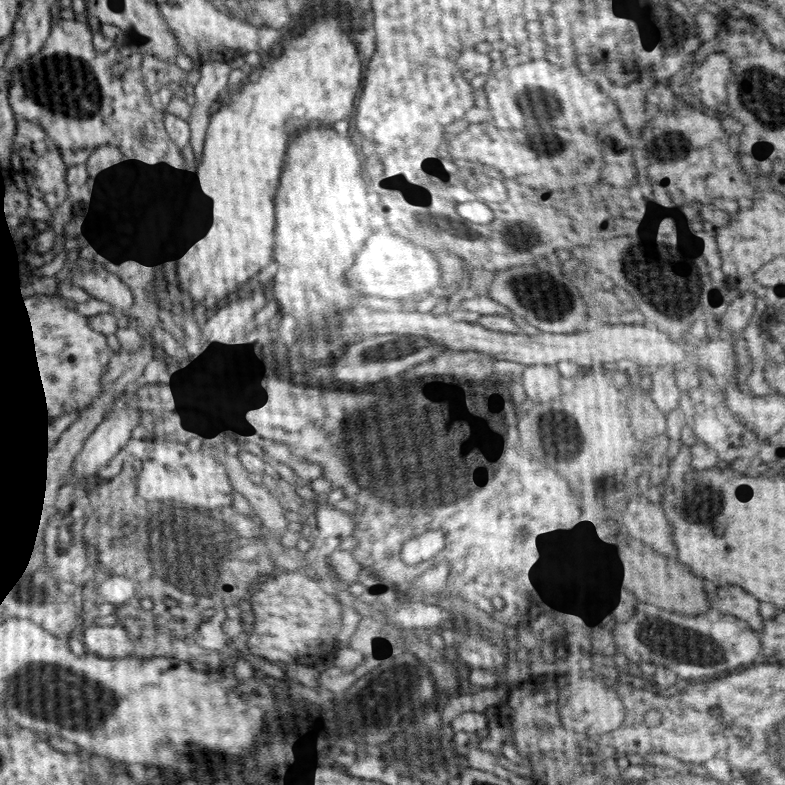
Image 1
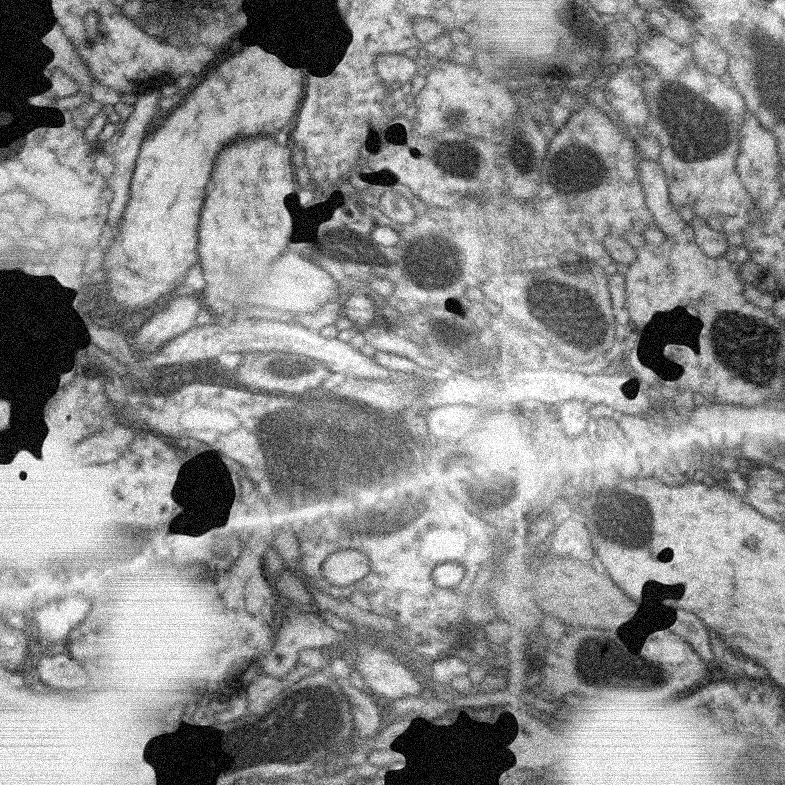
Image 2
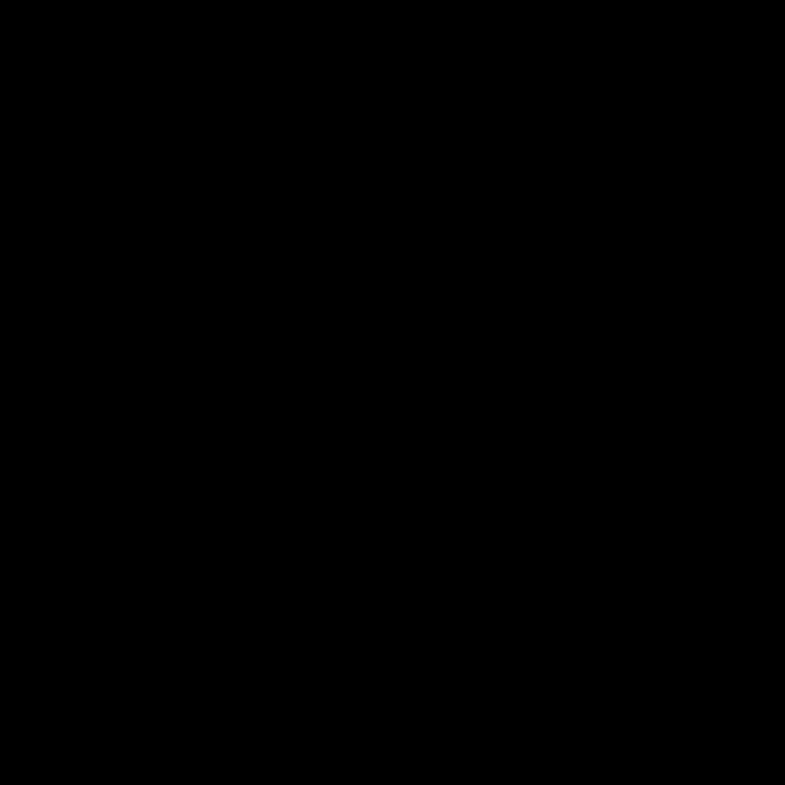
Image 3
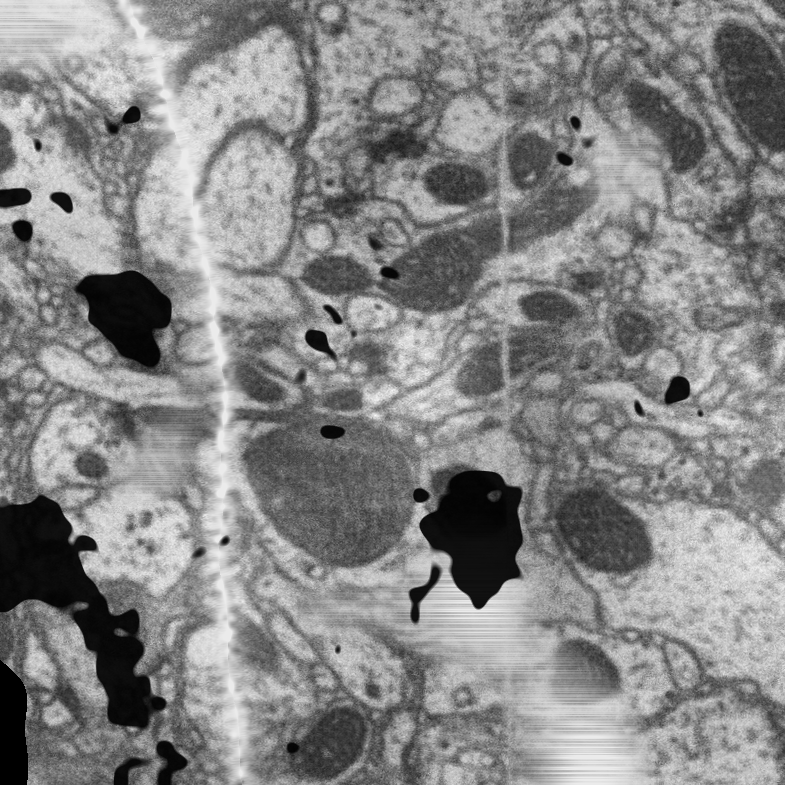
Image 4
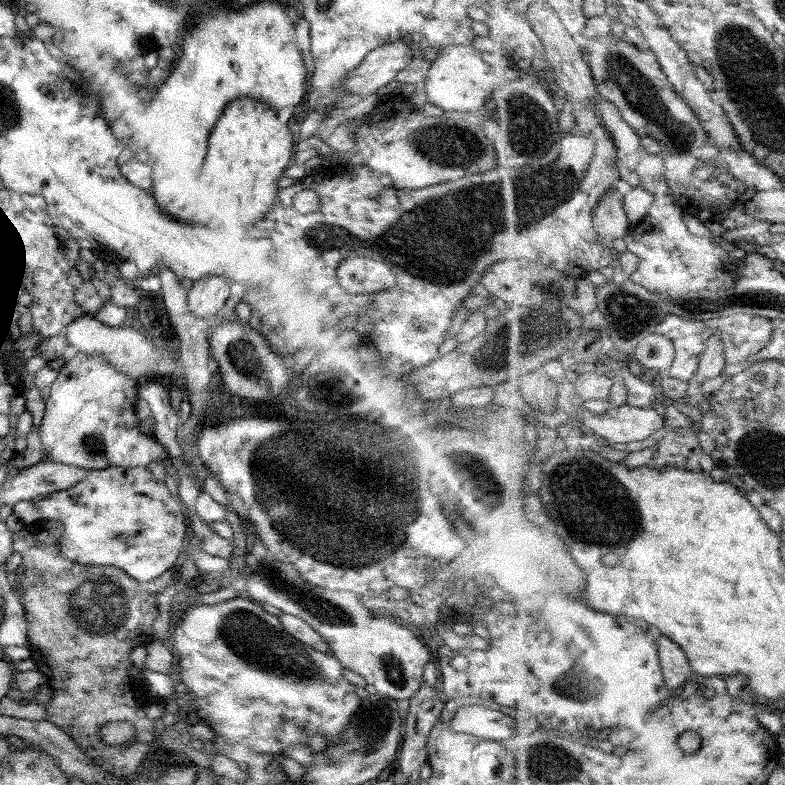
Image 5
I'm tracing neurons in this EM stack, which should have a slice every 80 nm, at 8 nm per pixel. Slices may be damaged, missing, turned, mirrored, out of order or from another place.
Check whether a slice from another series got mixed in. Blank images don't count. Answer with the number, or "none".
none

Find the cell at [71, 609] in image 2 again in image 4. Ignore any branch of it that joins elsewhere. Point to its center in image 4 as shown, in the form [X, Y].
[36, 664]

